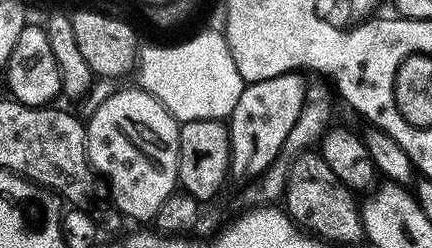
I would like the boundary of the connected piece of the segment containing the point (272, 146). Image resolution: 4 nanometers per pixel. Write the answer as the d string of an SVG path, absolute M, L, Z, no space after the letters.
M295 72L246 86L243 97L229 118L231 175L234 180L259 179L272 167L306 103L309 83L304 79L306 78L302 74Z

